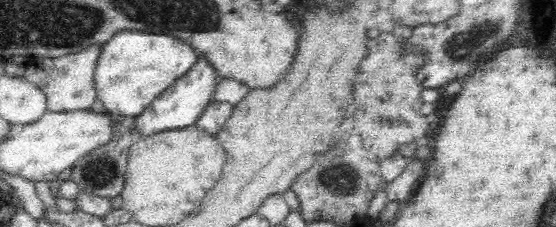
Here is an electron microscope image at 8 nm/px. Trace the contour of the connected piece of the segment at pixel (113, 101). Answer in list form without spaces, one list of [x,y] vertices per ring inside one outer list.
[[[121,31],[115,35],[103,49],[103,53],[97,59],[94,71],[94,86],[98,98],[108,114],[119,114],[129,119],[136,118],[143,113],[154,99],[163,93],[179,79],[183,77],[197,62],[198,53],[187,43],[169,37],[169,35],[149,35],[139,31]]]

